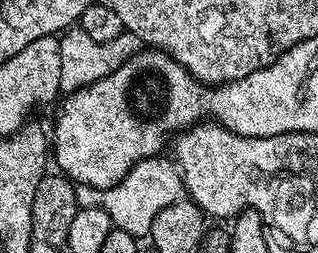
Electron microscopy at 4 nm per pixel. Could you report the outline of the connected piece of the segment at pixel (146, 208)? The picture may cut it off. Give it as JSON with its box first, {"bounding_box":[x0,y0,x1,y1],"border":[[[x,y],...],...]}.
{"bounding_box":[78,157,185,233],"border":[[[153,157],[143,159],[130,169],[128,176],[118,185],[113,187],[80,187],[78,198],[85,207],[101,207],[110,213],[113,224],[119,230],[131,231],[133,233],[151,232],[154,225],[154,217],[166,205],[185,198],[184,178],[180,176],[180,168],[176,166],[171,158]]]}

